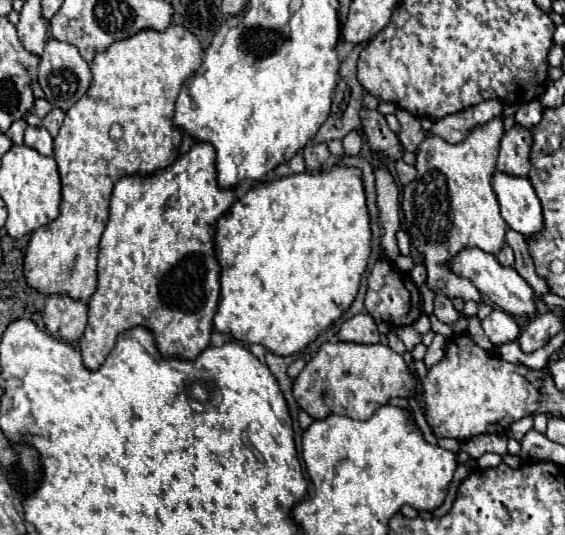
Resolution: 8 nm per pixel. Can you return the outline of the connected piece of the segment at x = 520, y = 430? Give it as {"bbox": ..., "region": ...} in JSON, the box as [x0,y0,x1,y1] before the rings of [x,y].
{"bbox":[510,415,534,441],"region":[[[528,415],[522,418],[519,421],[516,421],[511,424],[510,431],[512,433],[513,438],[520,441],[522,437],[533,427],[534,416]]]}

